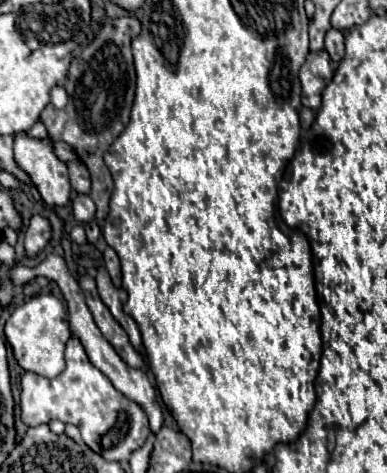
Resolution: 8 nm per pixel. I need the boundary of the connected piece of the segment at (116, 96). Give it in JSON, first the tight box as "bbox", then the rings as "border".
{"bbox":[40,16,140,222],"border":[[[134,16],[108,20],[94,42],[80,50],[74,58],[72,70],[66,80],[68,104],[62,110],[44,108],[40,120],[54,140],[64,140],[74,148],[78,158],[88,166],[92,176],[90,198],[96,204],[96,220],[102,222],[108,216],[108,202],[114,190],[114,182],[108,166],[104,164],[104,152],[124,132],[130,120],[130,110],[136,92],[136,72],[132,62],[130,42],[140,34],[140,22]]]}

